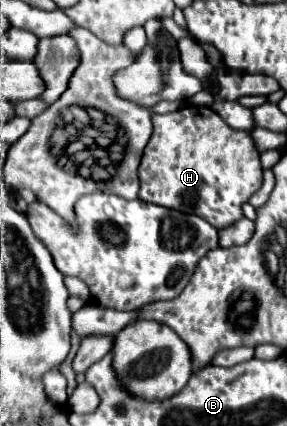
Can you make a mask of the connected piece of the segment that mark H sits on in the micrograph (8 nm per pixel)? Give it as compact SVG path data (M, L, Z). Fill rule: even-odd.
M186 105L174 113L152 115L154 133L144 149L138 197L182 213L194 213L224 229L242 217L242 203L260 187L262 165L248 131L234 131L210 107Z

